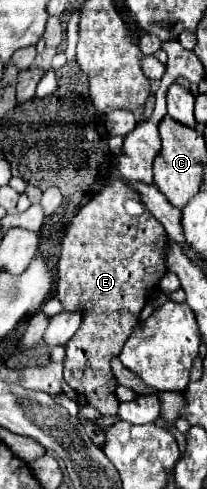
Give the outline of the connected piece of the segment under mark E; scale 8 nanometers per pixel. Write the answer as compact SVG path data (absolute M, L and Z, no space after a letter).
M119 180L107 182L107 184L101 188L101 192L95 194L95 196L77 212L77 216L71 220L71 224L69 224L69 228L67 228L67 234L65 234L65 238L63 238L63 242L61 242L61 258L59 258L59 266L57 266L57 296L61 298L63 308L65 308L65 310L75 310L77 306L83 308L83 322L81 322L79 330L75 332L75 336L67 342L65 382L67 382L77 394L81 394L81 396L85 398L85 404L87 404L87 406L93 406L93 408L101 414L101 418L97 420L97 424L99 424L101 428L107 428L107 426L113 426L115 422L119 422L119 416L117 416L119 402L117 402L117 398L115 398L115 382L113 382L113 372L111 372L111 358L121 352L125 340L129 338L129 334L131 334L133 328L137 326L137 318L139 318L139 314L141 314L141 310L143 310L143 306L145 306L145 302L147 302L147 298L149 298L149 294L157 290L159 280L161 280L161 278L165 276L165 272L167 272L167 268L165 268L165 256L163 256L165 230L163 230L161 222L159 222L153 214L149 214L148 210L145 210L141 216L129 216L129 214L125 212L125 201L129 198L137 198L137 192L135 192L135 190L133 190L133 192L127 192L127 188L129 188L129 186L125 186L125 184L119 182Z

